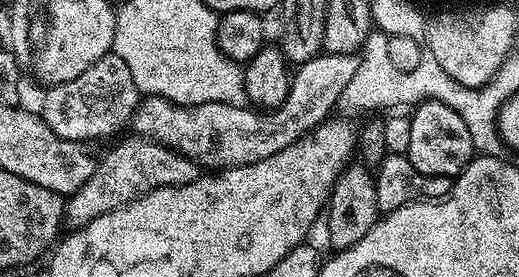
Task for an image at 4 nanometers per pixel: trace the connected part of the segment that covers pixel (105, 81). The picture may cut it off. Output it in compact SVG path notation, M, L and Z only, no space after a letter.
M114 53L93 61L85 73L73 77L73 81L53 83L43 95L41 117L57 133L74 143L86 144L87 139L103 139L106 135L118 136L123 126L130 124L141 102L141 92L125 66L125 61Z

